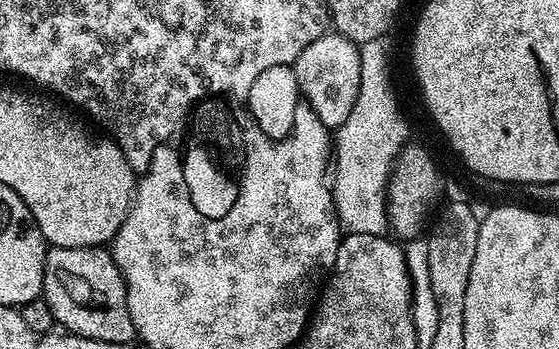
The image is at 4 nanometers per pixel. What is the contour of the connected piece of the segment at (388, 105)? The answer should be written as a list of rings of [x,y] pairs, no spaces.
[[[383,39],[362,44],[360,92],[351,114],[333,135],[333,170],[329,175],[331,200],[335,203],[339,226],[347,233],[382,235],[388,230],[387,185],[395,159],[409,139],[407,123],[391,88],[385,44]]]

